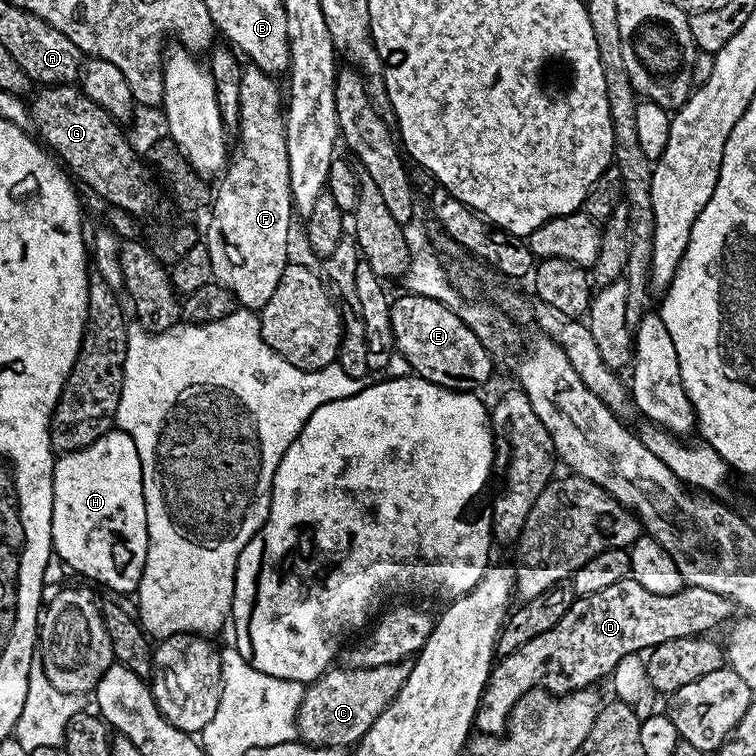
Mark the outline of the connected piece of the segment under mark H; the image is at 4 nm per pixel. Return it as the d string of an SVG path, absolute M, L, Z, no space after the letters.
M113 430L98 438L98 442L90 442L82 450L65 452L55 457L52 466L52 493L54 502L52 503L52 550L64 564L69 564L76 572L81 572L88 580L93 580L96 584L101 584L104 588L109 588L112 592L135 593L142 578L142 570L146 566L146 554L148 553L148 523L146 522L146 502L144 501L144 487L142 486L142 462L138 458L138 446L134 446L134 438L130 434L119 430Z

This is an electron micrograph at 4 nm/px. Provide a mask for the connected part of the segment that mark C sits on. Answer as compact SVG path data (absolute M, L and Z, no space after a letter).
M408 662L369 668L329 668L305 687L302 706L298 706L296 715L299 739L313 746L335 746L341 750L359 744L366 730L374 726L378 714L382 714L382 710L394 702L411 669Z

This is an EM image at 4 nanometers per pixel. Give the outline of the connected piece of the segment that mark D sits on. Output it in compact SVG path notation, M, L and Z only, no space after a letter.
M631 578L614 582L614 586L606 586L606 590L598 590L598 594L576 596L562 614L558 626L546 630L546 634L538 634L526 646L514 650L514 654L501 656L492 665L492 673L484 685L484 695L480 697L480 705L476 711L474 728L477 733L486 736L499 736L508 726L508 716L512 708L527 692L543 690L554 696L563 696L565 692L579 692L581 688L595 685L595 680L611 677L612 668L624 656L643 653L645 650L657 648L662 642L681 640L687 636L708 634L715 624L720 624L734 612L732 601L714 590L706 590L706 586L688 584L681 586L672 594L654 594L646 590Z

